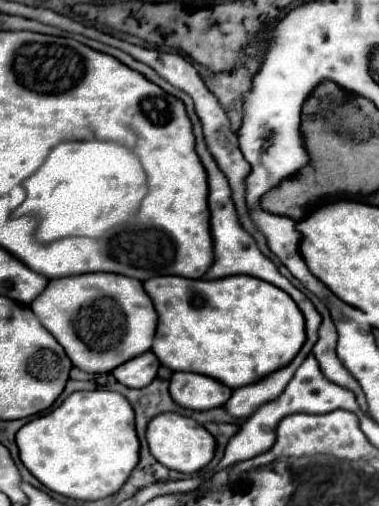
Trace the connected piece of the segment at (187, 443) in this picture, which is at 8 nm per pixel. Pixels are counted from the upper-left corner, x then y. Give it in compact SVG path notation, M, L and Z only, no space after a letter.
M160 413L160 415L156 415L148 423L146 437L148 437L150 453L154 455L154 459L158 463L162 463L164 467L180 471L180 473L196 473L202 467L206 467L214 457L214 447L216 447L214 437L208 431L204 431L204 427L198 425L194 419L184 417L180 413Z

